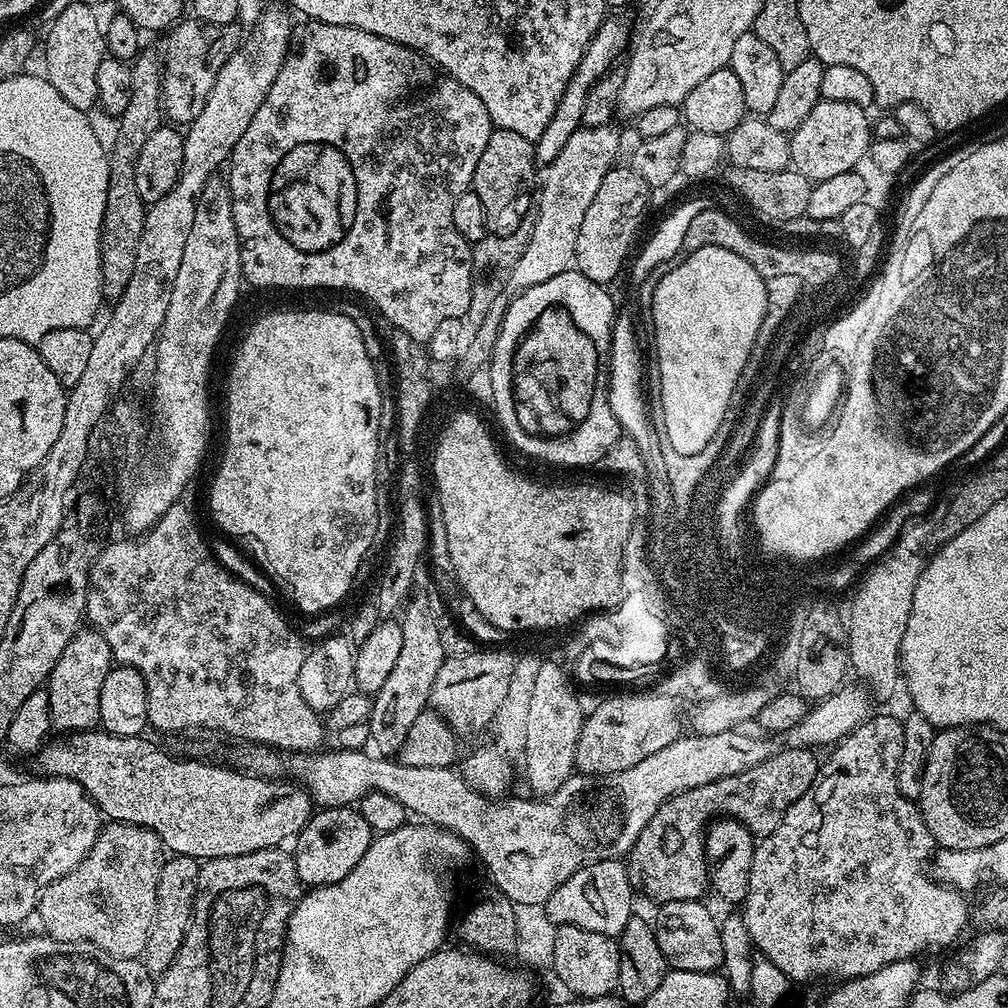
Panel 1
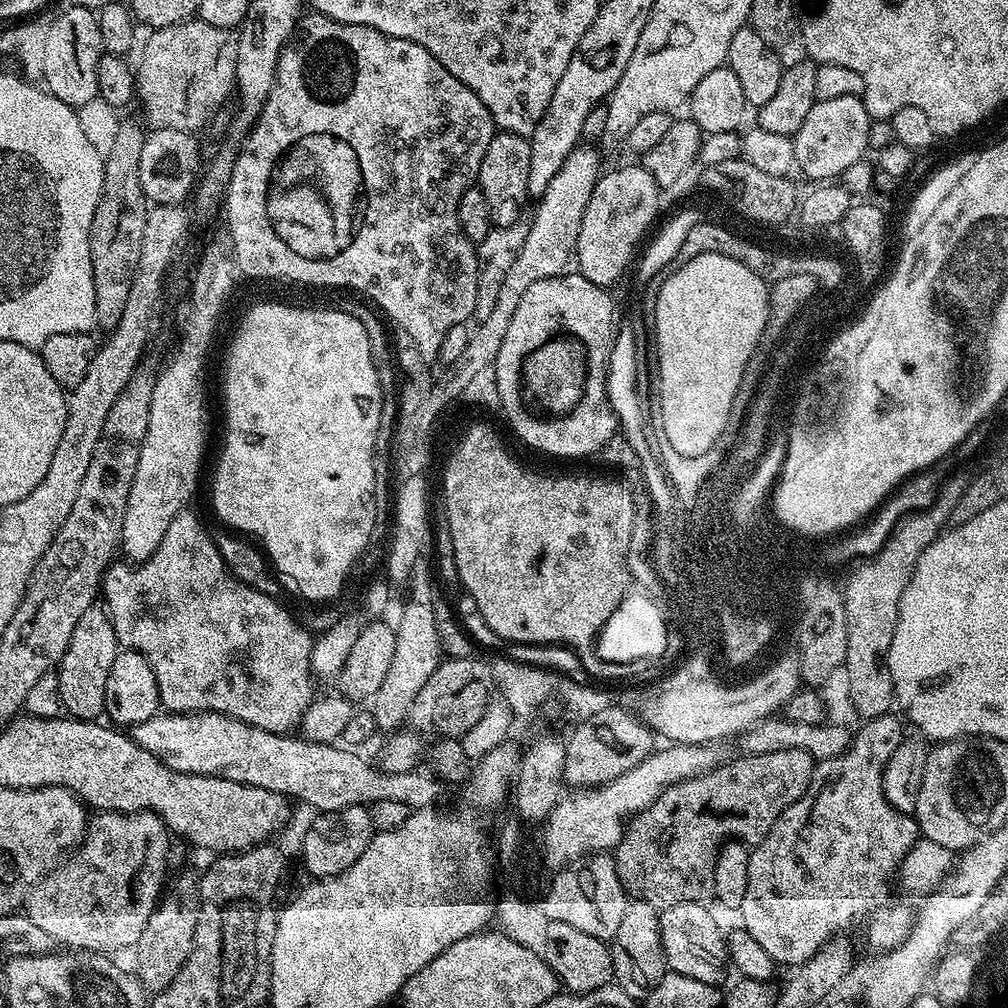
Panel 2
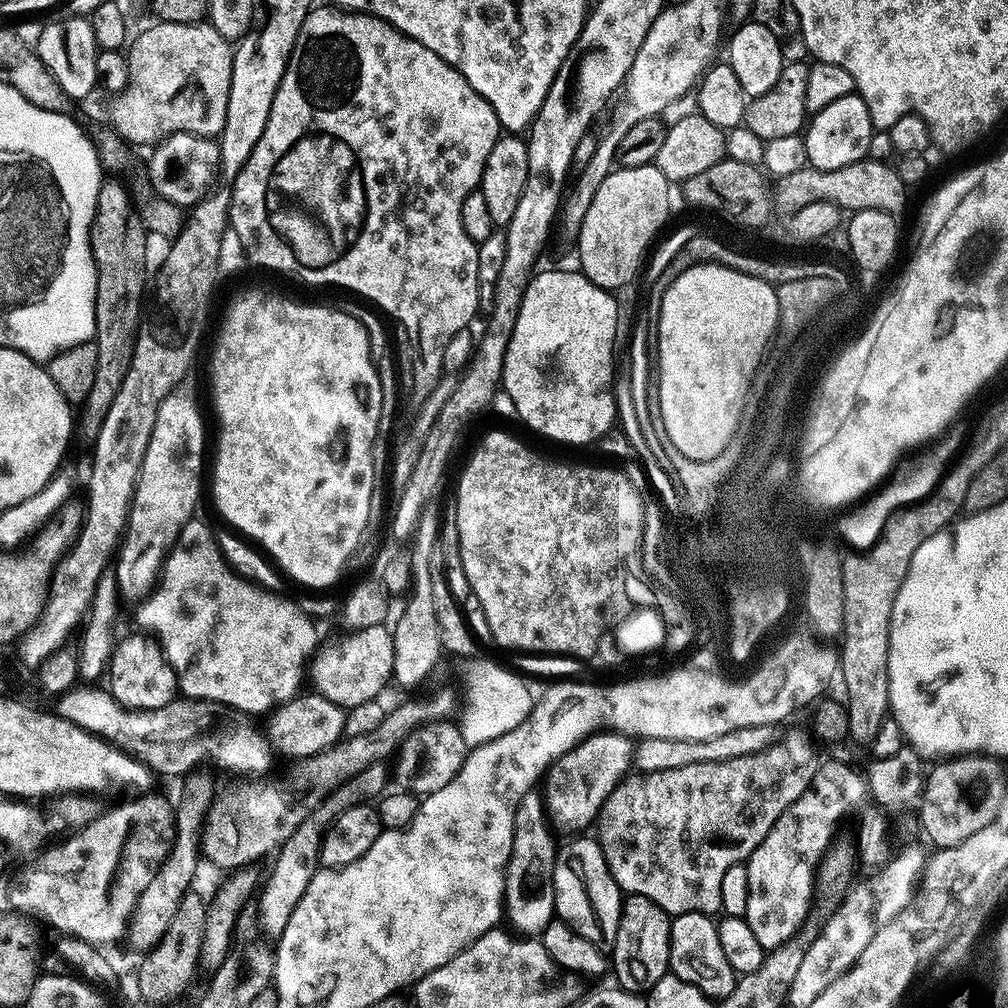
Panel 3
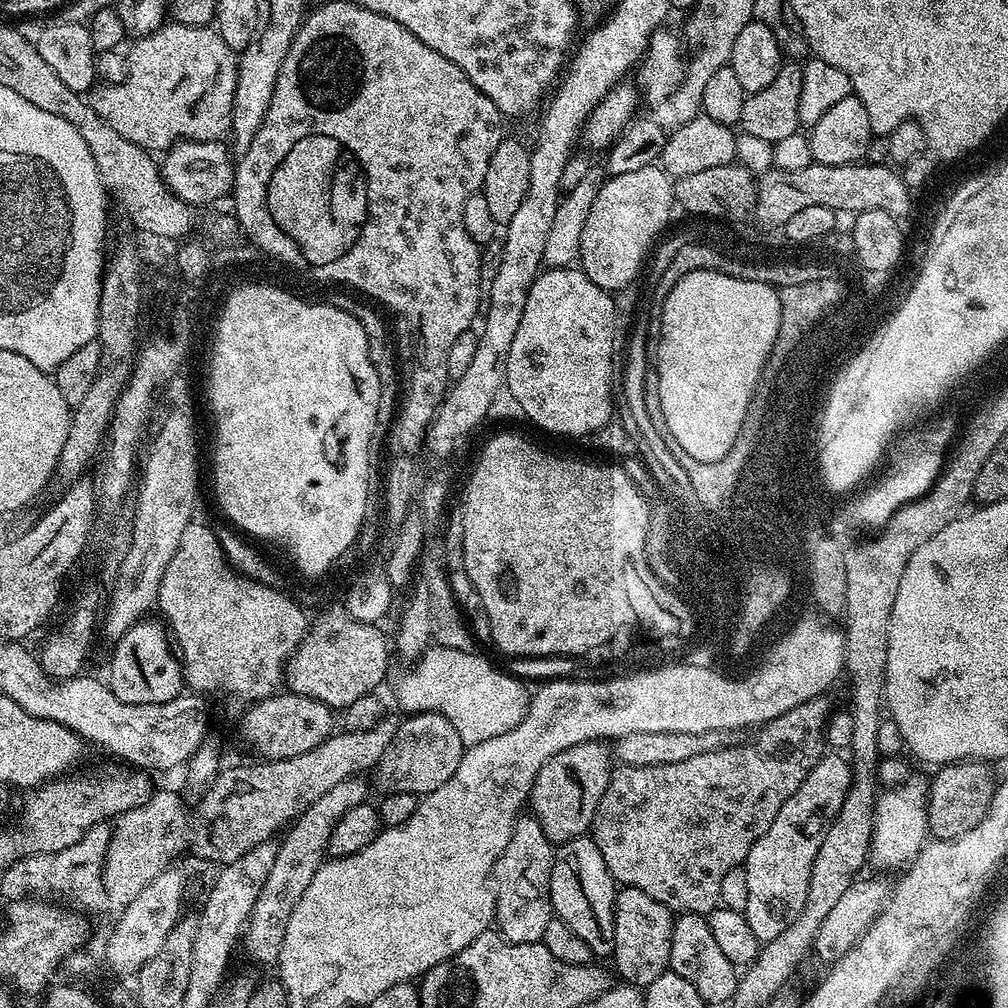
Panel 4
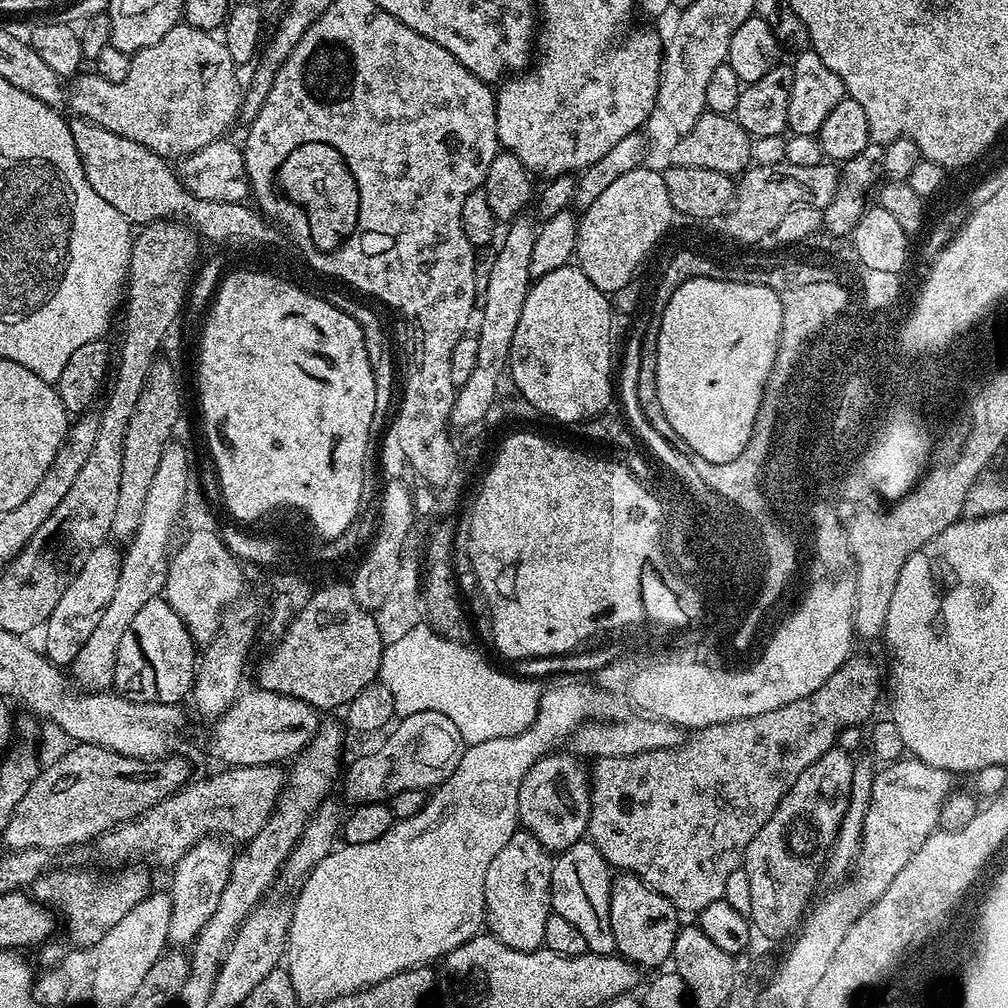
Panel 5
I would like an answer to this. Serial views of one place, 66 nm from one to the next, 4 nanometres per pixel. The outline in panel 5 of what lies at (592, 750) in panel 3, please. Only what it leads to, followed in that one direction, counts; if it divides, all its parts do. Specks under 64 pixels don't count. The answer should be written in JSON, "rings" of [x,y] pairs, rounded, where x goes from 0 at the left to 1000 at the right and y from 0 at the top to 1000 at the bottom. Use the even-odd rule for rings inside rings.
{"rings":[[[549,745],[532,754],[530,760],[522,764],[522,772],[518,772],[514,786],[515,820],[534,831],[545,847],[561,845],[565,839],[580,832],[587,795],[585,766],[580,755],[566,745],[556,745]]]}

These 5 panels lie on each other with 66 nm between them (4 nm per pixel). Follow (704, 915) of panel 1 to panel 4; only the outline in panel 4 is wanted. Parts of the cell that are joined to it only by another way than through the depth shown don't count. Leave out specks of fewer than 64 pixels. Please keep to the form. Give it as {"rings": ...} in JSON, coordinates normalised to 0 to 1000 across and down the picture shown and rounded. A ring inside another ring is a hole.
{"rings":[[[680,905],[670,910],[665,935],[665,950],[663,959],[666,964],[681,970],[688,982],[692,982],[692,990],[699,992],[704,998],[718,996],[730,987],[732,961],[729,956],[716,946],[708,927],[704,927],[701,912],[688,905]]]}

